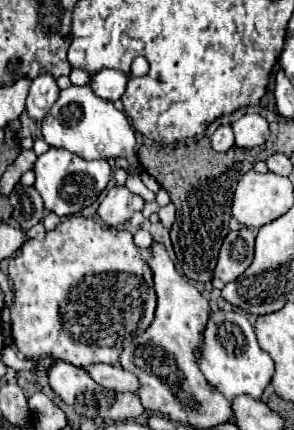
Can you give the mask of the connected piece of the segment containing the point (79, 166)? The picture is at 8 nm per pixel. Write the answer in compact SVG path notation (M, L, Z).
M54 147L38 157L38 161L34 165L34 173L36 173L34 189L44 199L44 207L48 211L58 213L58 217L68 217L68 215L80 213L88 205L92 205L96 201L96 197L106 189L110 175L112 175L110 165L104 159L84 161L66 149L54 149Z

